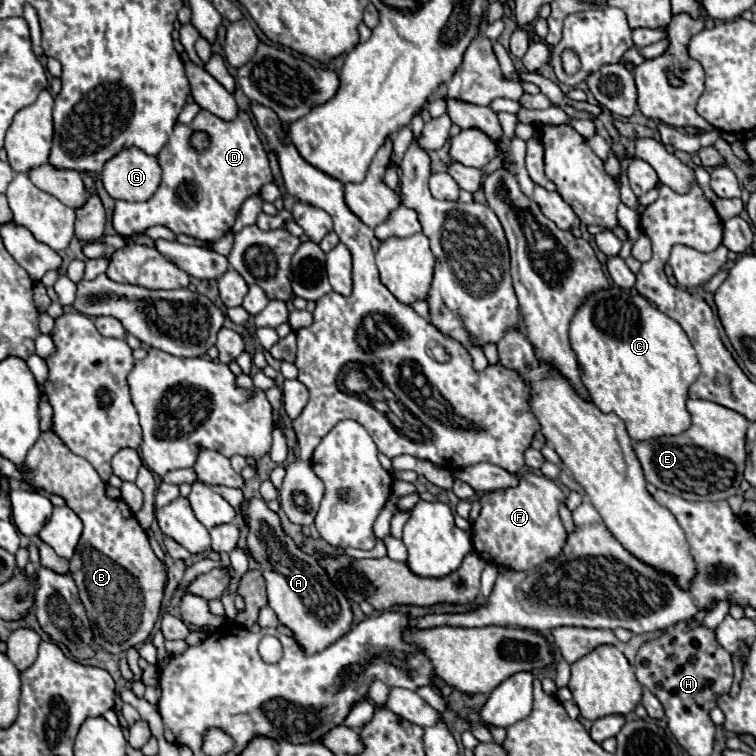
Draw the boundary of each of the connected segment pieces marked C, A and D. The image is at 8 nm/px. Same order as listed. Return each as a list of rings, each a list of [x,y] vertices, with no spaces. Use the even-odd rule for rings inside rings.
[[[619,286],[591,294],[571,320],[569,340],[577,354],[581,378],[585,388],[591,392],[593,404],[603,414],[617,414],[625,422],[633,440],[641,442],[661,436],[677,436],[691,426],[691,414],[685,408],[685,402],[689,398],[689,386],[701,372],[695,348],[691,346],[683,328],[667,314],[659,312],[643,296],[621,290]]]
[[[249,500],[245,516],[249,526],[247,544],[257,560],[257,568],[263,570],[269,606],[277,614],[279,622],[293,632],[293,640],[307,656],[325,650],[353,628],[353,610],[349,600],[333,586],[317,558],[299,550],[297,544],[283,532],[279,516],[267,508],[265,500]]]
[[[199,110],[197,116],[193,118],[193,122],[187,124],[187,126],[177,122],[173,134],[169,136],[169,142],[159,152],[157,160],[159,160],[159,164],[163,168],[163,182],[161,182],[159,190],[155,192],[155,196],[151,200],[145,200],[145,202],[119,200],[115,204],[113,228],[123,236],[141,234],[141,232],[145,232],[145,228],[149,228],[153,224],[163,224],[163,226],[171,228],[175,234],[187,234],[191,238],[197,238],[197,240],[203,240],[203,242],[211,244],[211,242],[215,242],[217,238],[221,238],[223,234],[227,234],[231,230],[243,202],[247,198],[259,194],[263,184],[273,182],[265,148],[263,148],[259,136],[257,136],[257,130],[255,130],[255,126],[253,126],[253,122],[251,122],[251,118],[249,118],[249,114],[245,110],[239,110],[237,118],[229,120],[229,122],[217,118],[215,114],[211,114],[207,110]],[[193,132],[205,132],[207,134],[209,144],[207,144],[205,150],[197,152],[191,146],[191,134]]]

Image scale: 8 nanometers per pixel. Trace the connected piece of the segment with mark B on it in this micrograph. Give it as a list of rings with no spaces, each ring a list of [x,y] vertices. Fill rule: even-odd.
[[[43,432],[39,436],[35,446],[25,456],[21,476],[31,488],[35,488],[39,492],[61,496],[67,502],[67,506],[83,522],[83,534],[79,538],[73,558],[71,558],[71,578],[75,580],[75,584],[79,588],[81,602],[83,602],[87,616],[91,620],[95,646],[115,654],[115,652],[125,652],[131,646],[143,644],[149,638],[149,634],[159,618],[167,576],[165,576],[163,562],[153,554],[149,538],[147,538],[145,530],[141,528],[141,524],[137,522],[137,518],[133,516],[131,508],[121,498],[111,500],[105,494],[105,482],[101,480],[97,470],[85,458],[73,454],[55,432]]]

